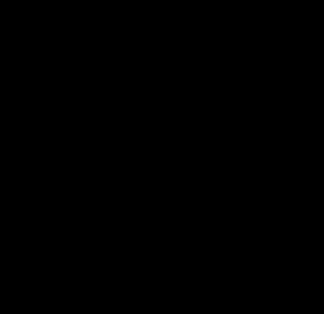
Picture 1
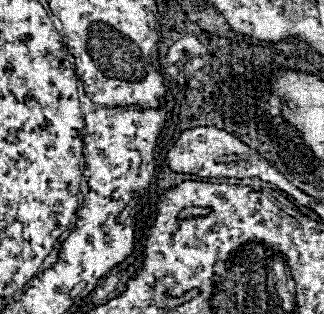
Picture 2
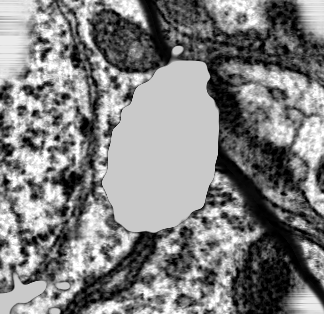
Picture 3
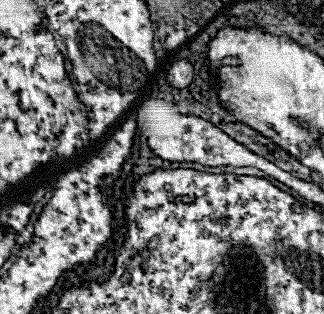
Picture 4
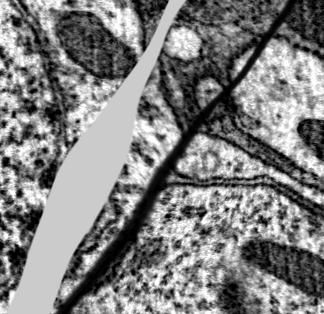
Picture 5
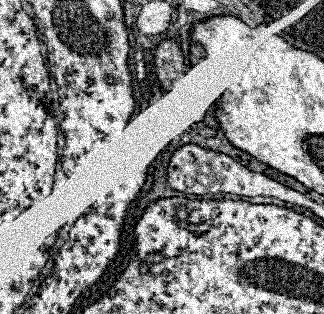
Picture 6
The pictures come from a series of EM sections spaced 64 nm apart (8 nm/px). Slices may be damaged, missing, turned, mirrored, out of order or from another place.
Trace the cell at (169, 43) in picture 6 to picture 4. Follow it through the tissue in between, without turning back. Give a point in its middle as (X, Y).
(180, 72)

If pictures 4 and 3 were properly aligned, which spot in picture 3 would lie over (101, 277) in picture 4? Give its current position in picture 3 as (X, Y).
(120, 281)

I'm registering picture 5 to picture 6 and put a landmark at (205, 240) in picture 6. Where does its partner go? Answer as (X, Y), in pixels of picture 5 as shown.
(200, 223)

